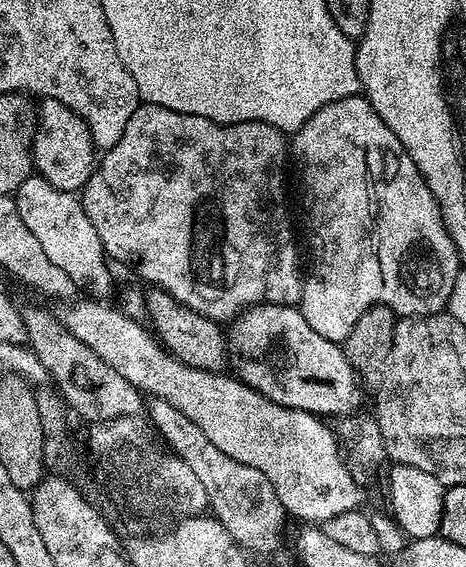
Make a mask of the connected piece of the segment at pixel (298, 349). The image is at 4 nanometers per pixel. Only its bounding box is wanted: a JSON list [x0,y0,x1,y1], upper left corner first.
[229,304,360,418]

